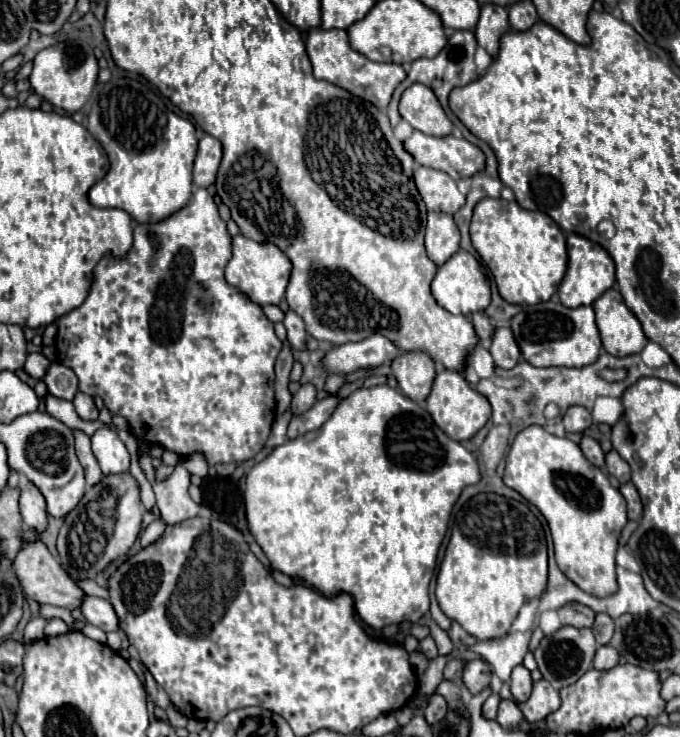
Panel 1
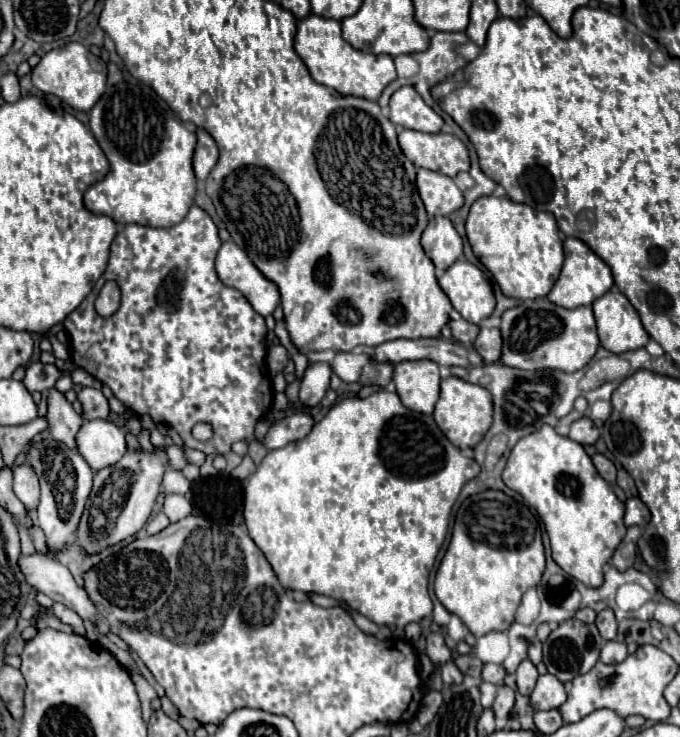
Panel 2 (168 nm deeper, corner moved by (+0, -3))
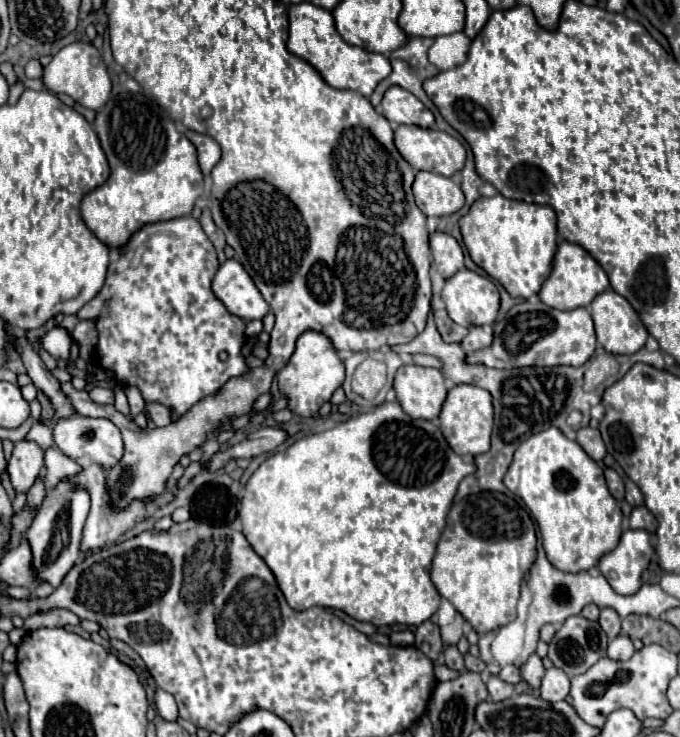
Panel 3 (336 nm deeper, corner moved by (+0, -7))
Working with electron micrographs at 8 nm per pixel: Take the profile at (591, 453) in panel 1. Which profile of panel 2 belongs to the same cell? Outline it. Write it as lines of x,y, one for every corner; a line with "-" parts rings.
595,454
593,456
593,464
595,464
595,468
597,468
597,472
599,472
599,476
603,480
607,480
609,484
615,484
617,468
615,468
615,464
609,458
605,458
603,454

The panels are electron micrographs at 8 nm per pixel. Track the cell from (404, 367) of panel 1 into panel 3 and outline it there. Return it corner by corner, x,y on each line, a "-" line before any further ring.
417,364
401,366
395,374
397,402
401,408
415,418
435,420
441,412
447,396
445,376
437,368
425,368

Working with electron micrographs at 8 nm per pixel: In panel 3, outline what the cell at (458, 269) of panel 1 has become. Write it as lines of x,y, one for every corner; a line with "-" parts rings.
467,268
445,280
441,300
445,302
451,320
467,328
491,326
499,312
497,286
489,278

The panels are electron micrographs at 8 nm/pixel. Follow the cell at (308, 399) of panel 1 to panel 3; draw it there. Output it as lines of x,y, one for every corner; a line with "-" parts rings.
305,332
297,340
295,354
291,356
289,364
279,372
281,376
281,388
289,398
289,408
293,414
299,416
315,416
323,402
331,400
333,392
343,384
345,378
345,366
337,358
337,352
333,350
331,342
319,334
319,332

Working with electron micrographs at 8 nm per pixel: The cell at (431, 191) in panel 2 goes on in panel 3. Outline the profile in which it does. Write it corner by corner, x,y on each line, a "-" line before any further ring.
417,172
413,182
415,202
425,216
449,216
461,210
465,196
451,180
435,172

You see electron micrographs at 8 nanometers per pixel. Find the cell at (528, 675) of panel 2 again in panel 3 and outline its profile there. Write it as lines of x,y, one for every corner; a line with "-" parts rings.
531,654
529,660
521,666
521,678
531,686
531,688
539,688
541,678
543,678
543,664
541,658
537,654

